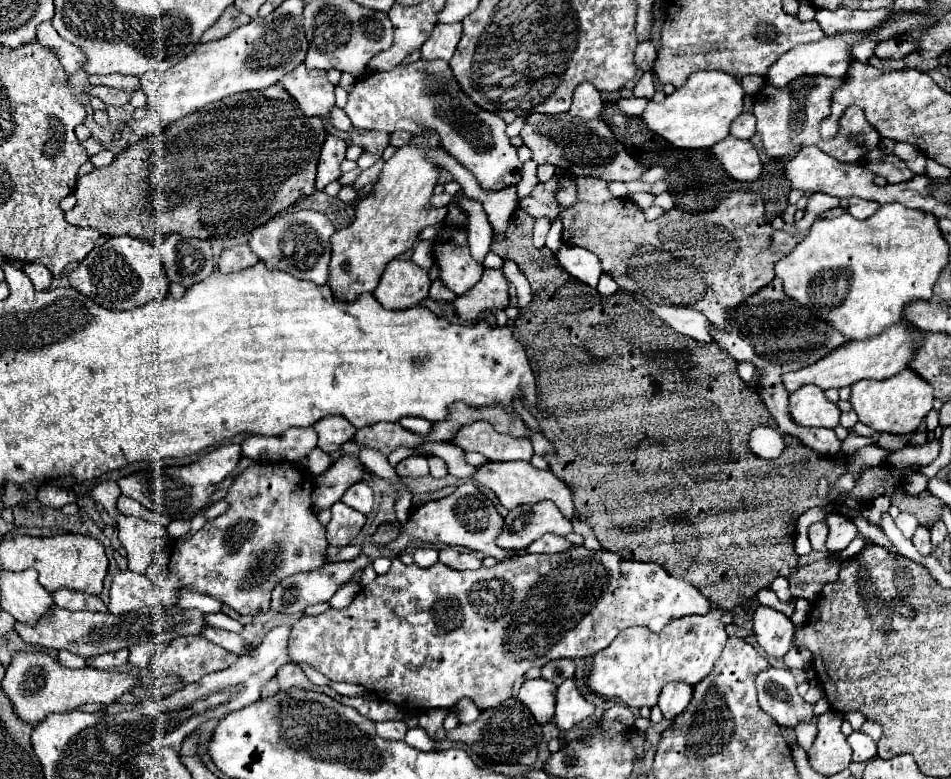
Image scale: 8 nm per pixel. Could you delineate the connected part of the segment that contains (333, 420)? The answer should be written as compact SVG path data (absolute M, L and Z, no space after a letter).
M326 416L314 424L314 430L318 434L318 448L332 454L336 452L344 442L354 438L356 428L342 416Z

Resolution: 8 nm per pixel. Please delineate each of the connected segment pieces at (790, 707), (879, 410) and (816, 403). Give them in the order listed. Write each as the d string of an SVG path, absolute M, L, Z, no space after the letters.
M768 668L756 678L758 702L764 712L768 712L780 726L796 728L808 724L812 714L812 704L808 704L796 692L794 674L788 668Z
M906 368L898 372L890 380L860 380L852 384L852 408L858 414L858 420L876 432L892 432L892 434L912 434L920 428L924 416L932 410L932 386L918 376L914 370Z
M802 386L792 392L788 396L788 408L792 420L808 428L836 428L840 420L838 404L830 402L818 386Z

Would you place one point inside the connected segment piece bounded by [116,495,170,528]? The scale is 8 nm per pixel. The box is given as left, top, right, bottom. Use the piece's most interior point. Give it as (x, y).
(130, 507)

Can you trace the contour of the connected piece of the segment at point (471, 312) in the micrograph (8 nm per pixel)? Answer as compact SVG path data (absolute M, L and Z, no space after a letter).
M484 270L480 282L454 300L458 316L478 320L484 310L500 310L508 306L508 282L502 270Z

